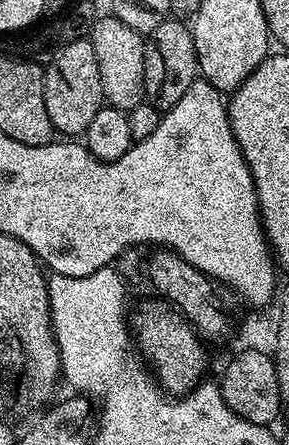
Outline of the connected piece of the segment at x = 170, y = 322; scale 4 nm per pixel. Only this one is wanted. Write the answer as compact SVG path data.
M164 302L145 303L131 315L131 335L142 360L151 368L162 391L180 397L206 378L206 344L189 326L184 315Z

